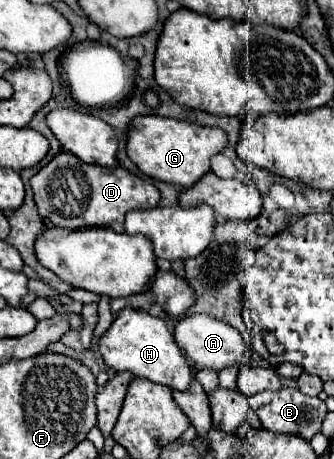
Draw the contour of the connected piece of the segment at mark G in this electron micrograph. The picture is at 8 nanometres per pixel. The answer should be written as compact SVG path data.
M137 116L129 124L127 138L127 156L135 166L153 180L175 184L181 188L191 188L211 170L211 156L225 150L229 144L227 134L221 128L197 126L175 118L163 116Z

